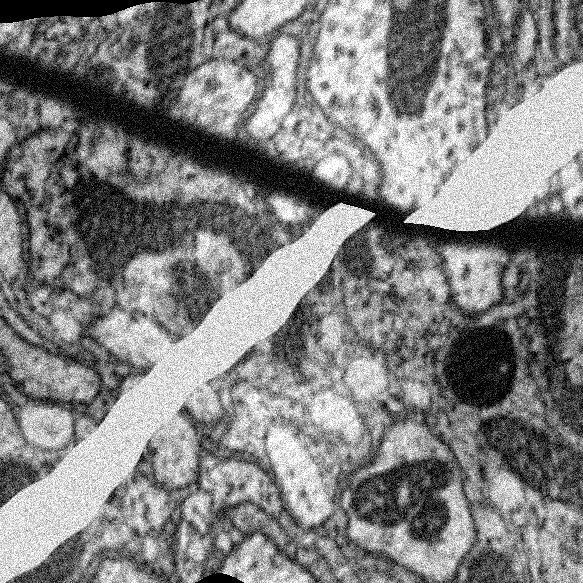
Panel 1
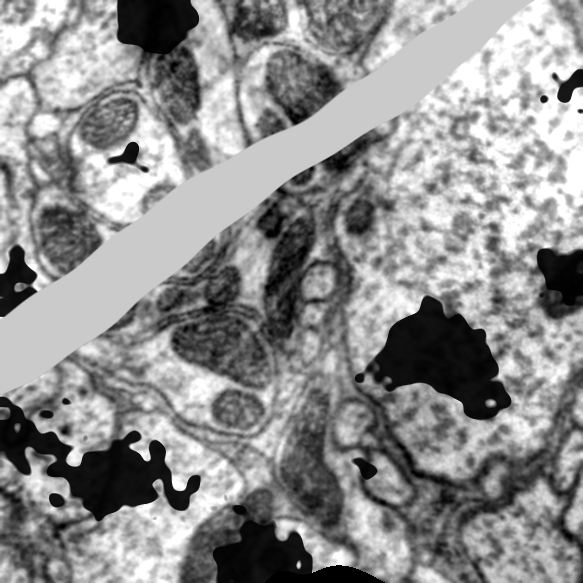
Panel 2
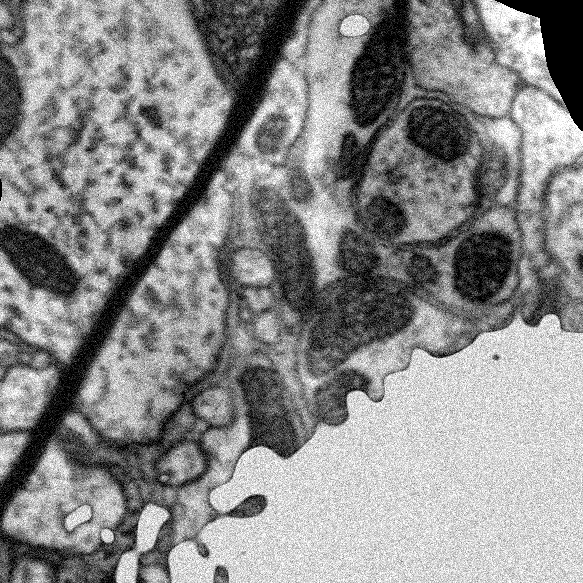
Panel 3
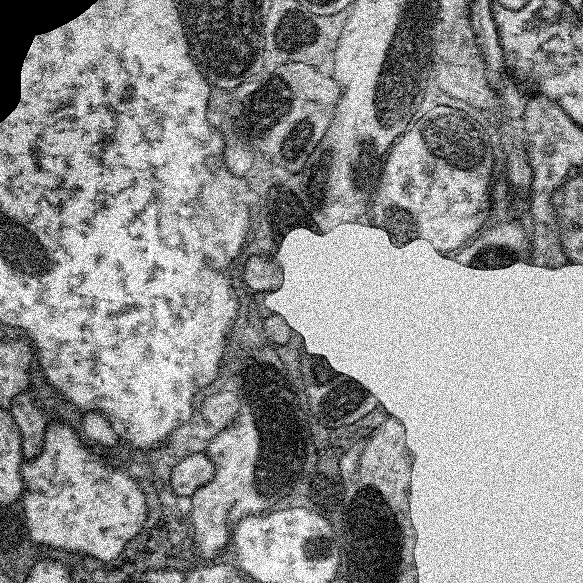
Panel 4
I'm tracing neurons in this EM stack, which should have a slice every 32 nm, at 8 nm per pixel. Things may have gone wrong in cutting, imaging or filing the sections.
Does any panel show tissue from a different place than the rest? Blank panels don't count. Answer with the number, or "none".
1

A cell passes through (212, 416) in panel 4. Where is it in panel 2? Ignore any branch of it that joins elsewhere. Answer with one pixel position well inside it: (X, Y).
(352, 418)

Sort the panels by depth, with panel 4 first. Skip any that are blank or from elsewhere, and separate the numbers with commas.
4, 3, 2

